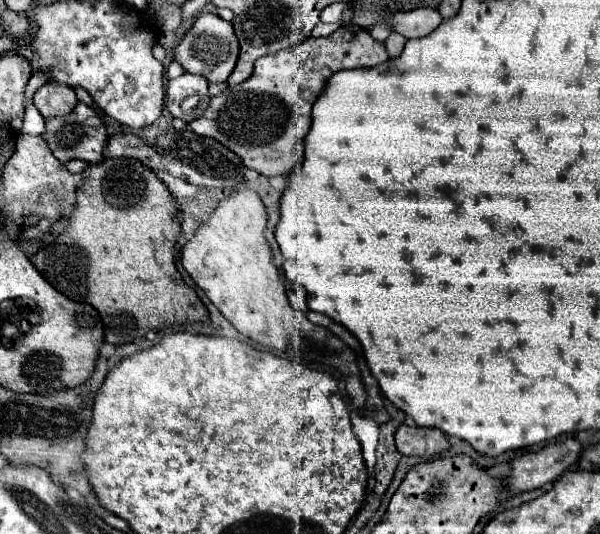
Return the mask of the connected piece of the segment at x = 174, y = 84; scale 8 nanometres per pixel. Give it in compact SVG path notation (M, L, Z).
M186 72L168 82L166 98L168 98L166 108L170 110L170 114L174 118L192 122L192 120L200 118L210 104L208 80L204 76Z

